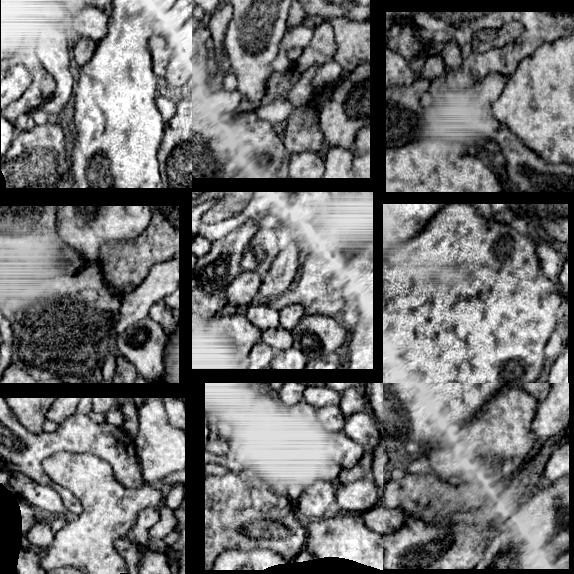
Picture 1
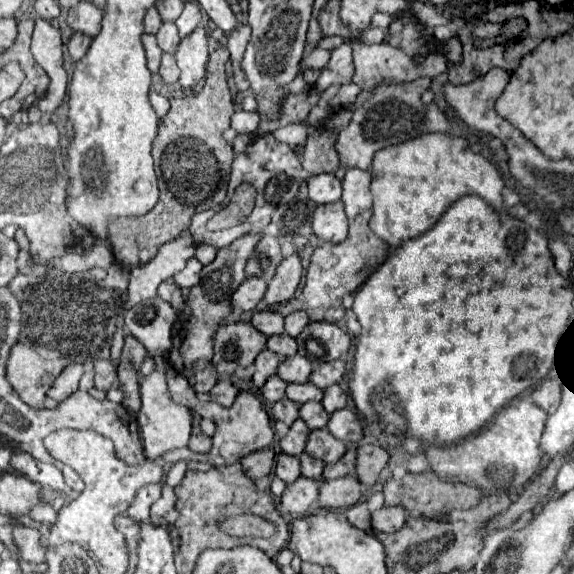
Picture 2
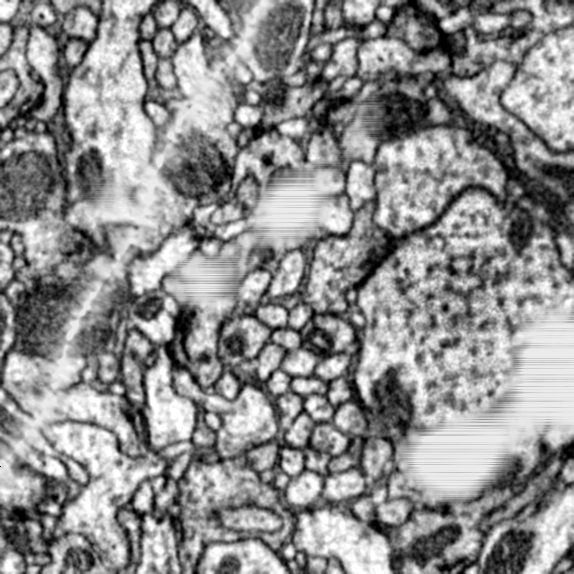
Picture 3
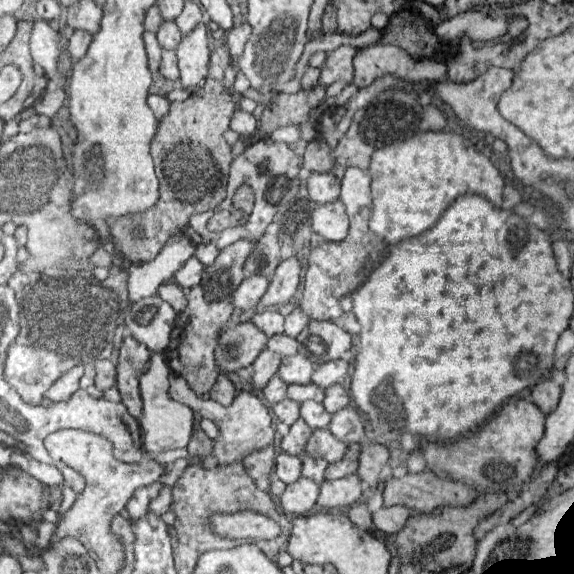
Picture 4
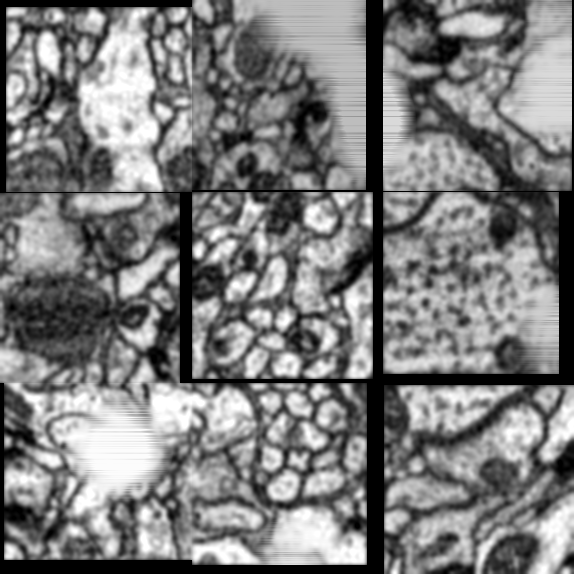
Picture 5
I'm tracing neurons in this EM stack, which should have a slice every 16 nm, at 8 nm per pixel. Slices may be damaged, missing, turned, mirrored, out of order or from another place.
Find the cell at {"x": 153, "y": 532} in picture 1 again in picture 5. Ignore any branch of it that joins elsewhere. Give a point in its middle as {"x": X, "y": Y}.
{"x": 162, "y": 489}

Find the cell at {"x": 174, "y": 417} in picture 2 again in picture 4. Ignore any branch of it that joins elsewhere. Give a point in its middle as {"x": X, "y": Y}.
{"x": 166, "y": 425}

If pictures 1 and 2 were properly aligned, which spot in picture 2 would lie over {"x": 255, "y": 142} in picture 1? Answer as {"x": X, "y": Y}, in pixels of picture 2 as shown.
{"x": 275, "y": 162}

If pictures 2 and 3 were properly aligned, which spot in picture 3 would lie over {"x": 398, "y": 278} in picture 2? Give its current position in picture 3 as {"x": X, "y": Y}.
{"x": 402, "y": 271}

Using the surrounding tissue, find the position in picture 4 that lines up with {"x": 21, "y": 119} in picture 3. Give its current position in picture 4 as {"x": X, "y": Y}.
{"x": 25, "y": 112}

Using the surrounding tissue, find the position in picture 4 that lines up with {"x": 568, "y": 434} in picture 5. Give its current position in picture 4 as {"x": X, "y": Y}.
{"x": 567, "y": 432}

